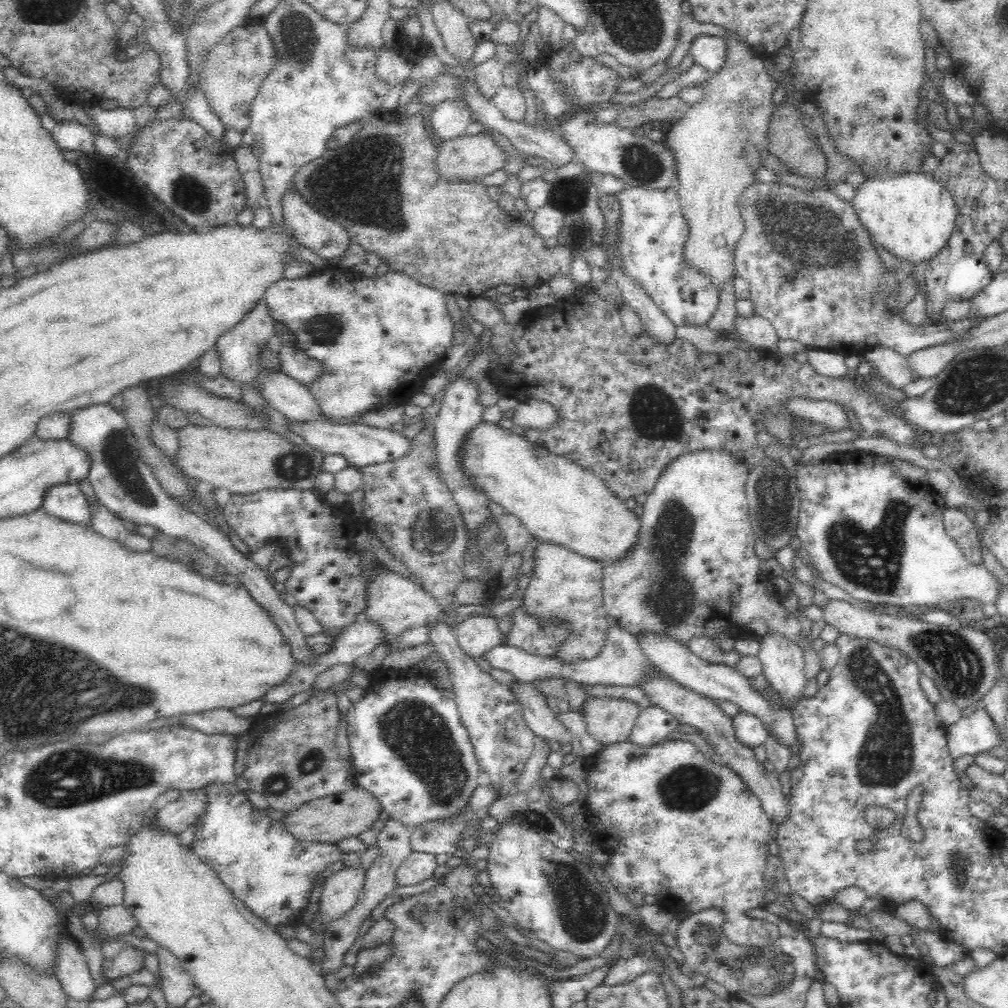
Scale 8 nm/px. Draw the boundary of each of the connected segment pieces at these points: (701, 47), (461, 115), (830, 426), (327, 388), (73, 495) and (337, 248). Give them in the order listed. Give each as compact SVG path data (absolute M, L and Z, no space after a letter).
M699 35L691 44L691 55L696 64L707 70L709 76L703 84L709 81L709 78L724 66L727 55L727 42L720 36Z
M458 99L444 100L434 106L430 124L439 140L450 140L464 134L468 124L472 122L469 106Z
M790 398L788 411L796 418L816 422L829 432L853 430L852 424L841 406L828 400L803 400Z
M324 268L318 272L313 272L307 277L295 279L284 278L271 284L265 292L264 301L266 301L266 307L270 311L270 317L272 317L274 324L276 326L282 325L288 329L288 333L292 335L292 343L298 349L304 350L304 353L308 357L323 362L324 374L322 374L322 378L316 384L312 384L310 390L316 401L318 401L318 405L322 413L324 413L325 420L343 422L357 415L377 411L385 406L406 405L412 394L416 394L416 392L421 390L423 380L442 361L444 350L450 345L452 340L452 329L455 325L452 323L452 317L450 317L450 313L448 313L448 308L446 307L446 297L446 293L431 286L420 284L407 274L394 272L393 270L388 270L385 275L375 274L371 278L364 278L358 275L354 279L347 280L344 277L344 272L334 272L334 274L331 274L327 268Z
M54 484L44 492L42 509L47 514L75 522L82 526L89 526L91 511L89 502L84 497L78 484Z
M292 186L284 195L283 213L300 245L327 261L344 257L351 244L349 234L340 224L312 209Z

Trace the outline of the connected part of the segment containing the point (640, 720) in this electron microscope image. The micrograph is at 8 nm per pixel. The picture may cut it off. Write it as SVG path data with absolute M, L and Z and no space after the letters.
M652 705L643 708L628 736L628 741L638 746L652 746L664 741L673 731L678 730L680 722L662 708Z

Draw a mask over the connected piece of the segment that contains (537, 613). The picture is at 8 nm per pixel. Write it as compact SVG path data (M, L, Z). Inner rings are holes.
M538 539L534 548L520 608L524 613L534 615L540 623L562 623L566 627L566 638L555 654L563 663L594 660L606 646L610 619L603 601L603 564L545 540Z

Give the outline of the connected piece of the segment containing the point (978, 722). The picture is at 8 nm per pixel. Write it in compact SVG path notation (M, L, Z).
M984 707L976 709L944 730L948 755L952 759L978 754L998 746L1000 735Z

